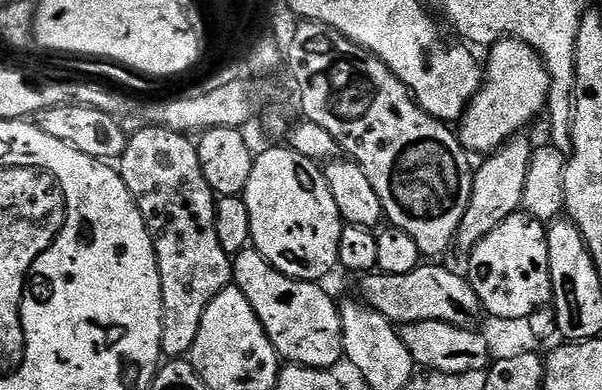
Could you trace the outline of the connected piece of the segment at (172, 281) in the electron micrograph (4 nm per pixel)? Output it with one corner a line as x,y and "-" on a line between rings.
147,125
129,136
126,151
120,160
120,174
124,185
128,185
138,206
138,213
144,217
146,229
150,231
154,242
162,290
162,354
170,361
181,359
189,356
196,341
196,333
200,333
204,309
212,305
214,298
224,288
231,286
234,278
231,256
220,249
220,240
216,237
216,196
208,181
204,181
195,140
170,127

